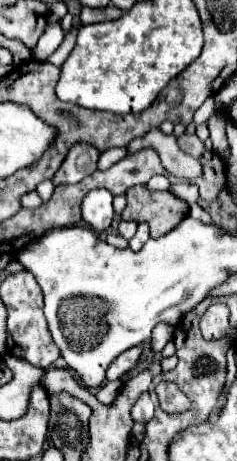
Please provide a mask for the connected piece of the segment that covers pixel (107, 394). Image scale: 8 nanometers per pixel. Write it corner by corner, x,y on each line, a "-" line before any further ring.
120,380
107,381
96,394
96,398
103,404
109,405
116,399
122,389
123,383

